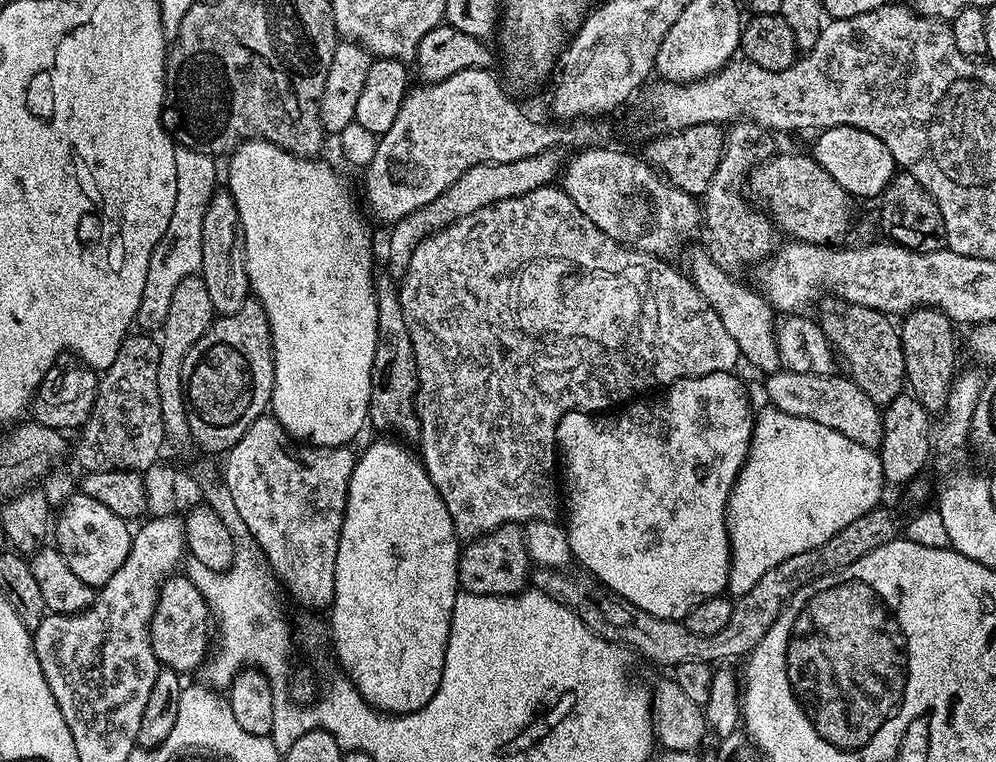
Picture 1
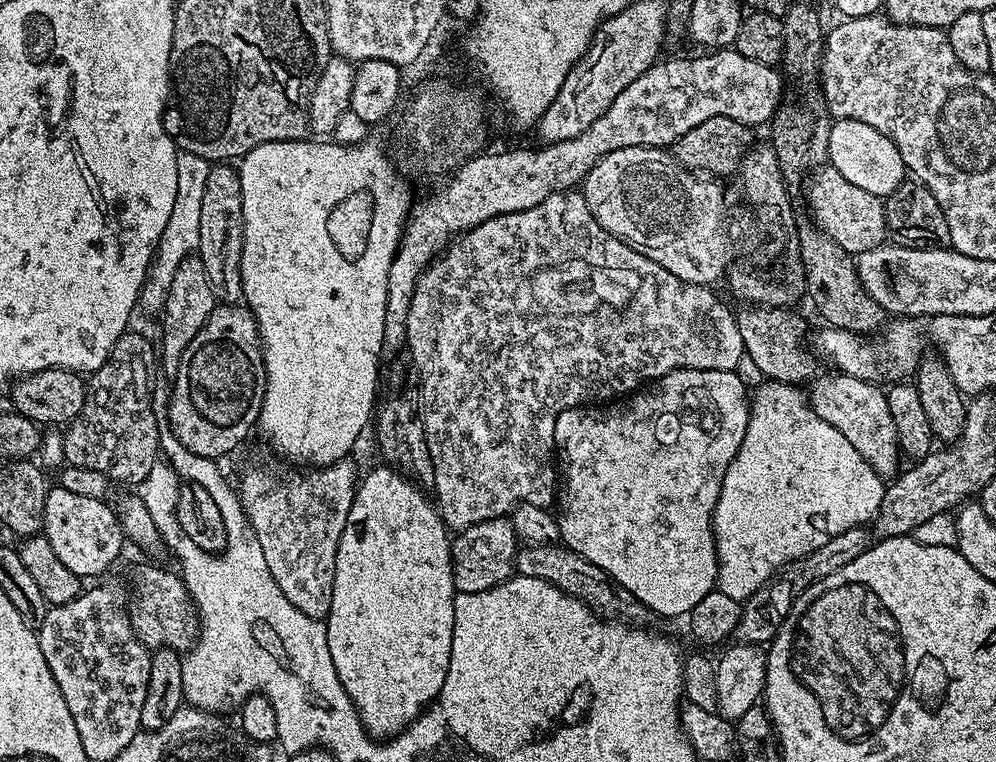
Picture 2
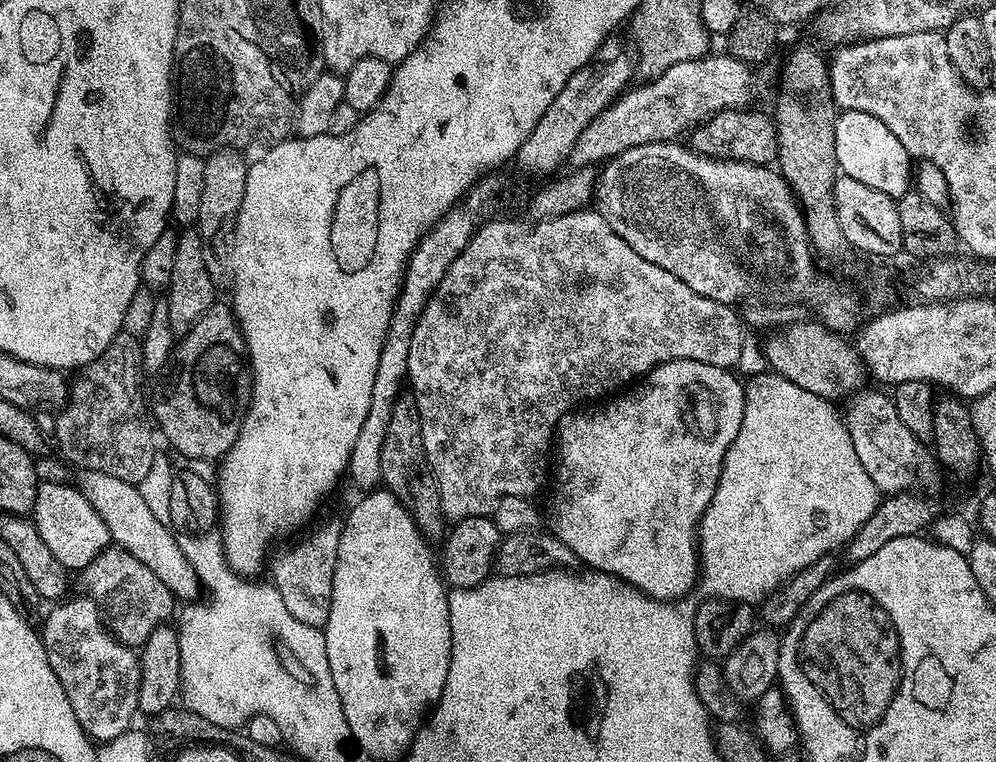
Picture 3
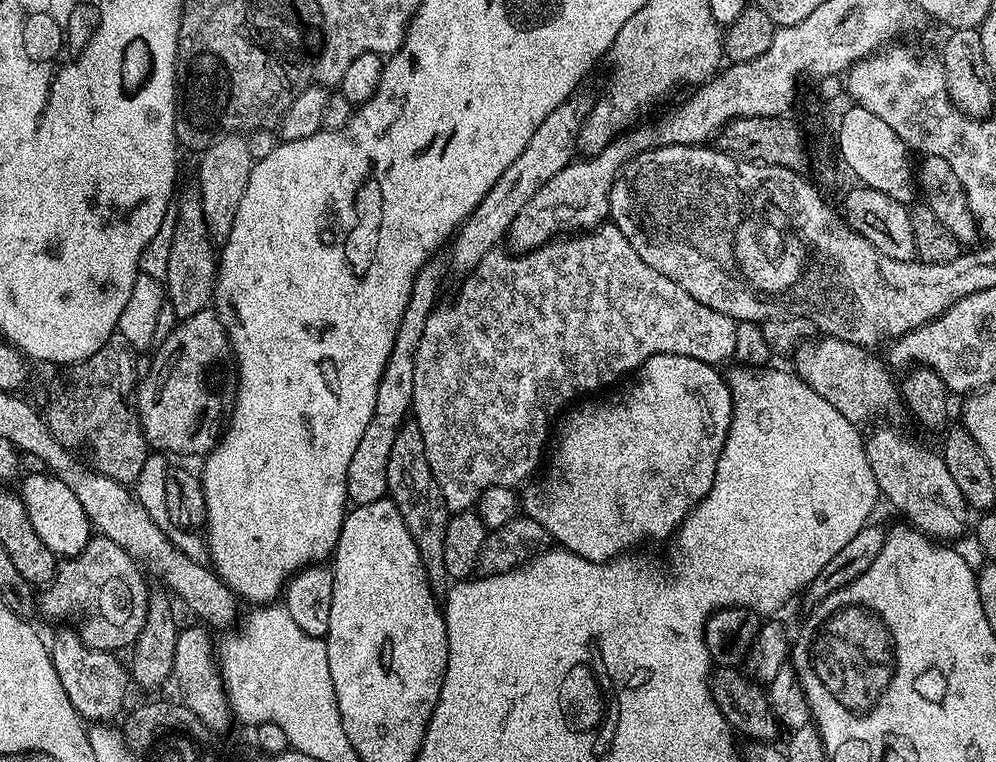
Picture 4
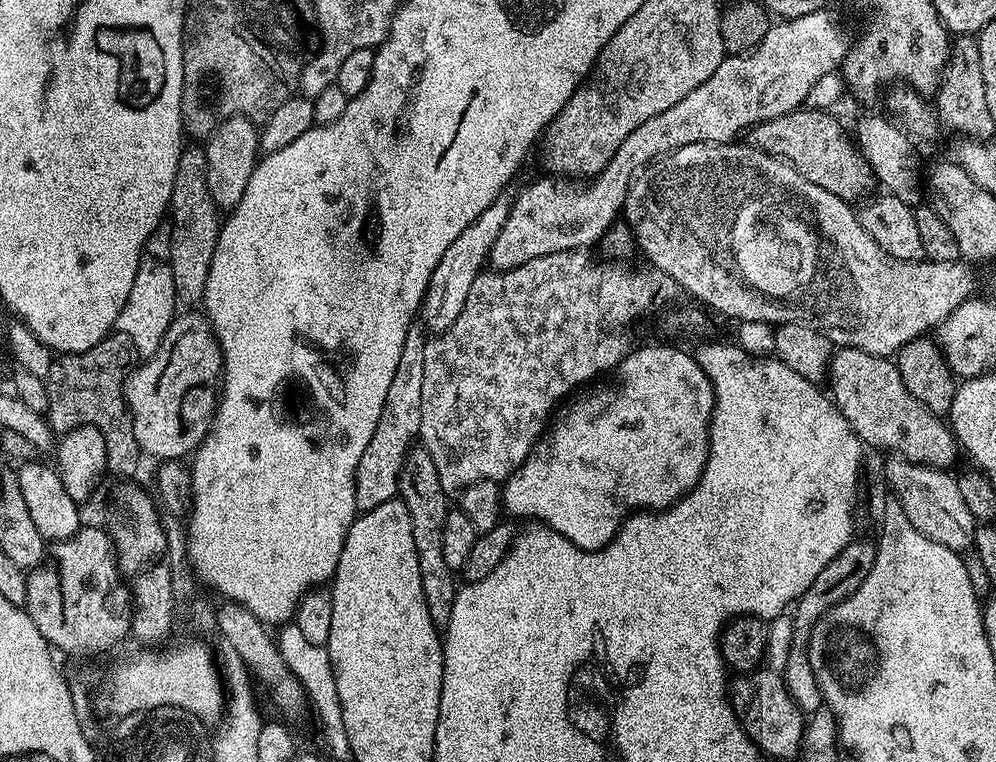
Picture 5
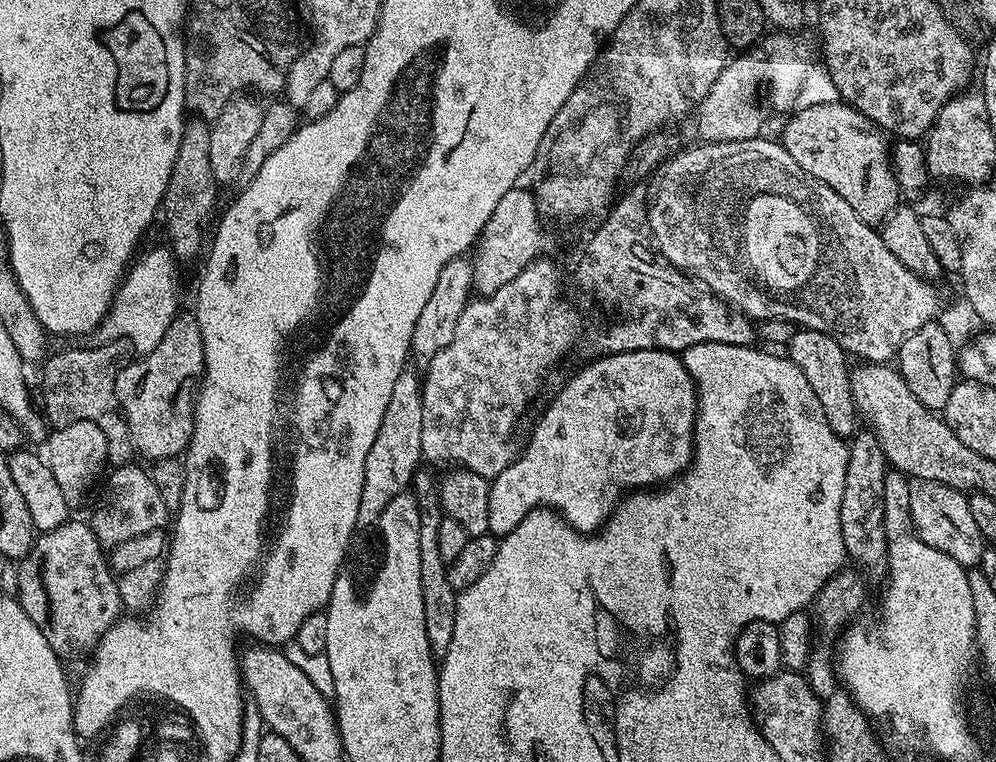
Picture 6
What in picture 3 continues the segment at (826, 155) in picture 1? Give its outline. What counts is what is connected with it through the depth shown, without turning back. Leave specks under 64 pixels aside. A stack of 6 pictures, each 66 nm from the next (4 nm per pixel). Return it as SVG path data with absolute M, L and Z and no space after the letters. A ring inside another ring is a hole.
M862 110L841 111L834 126L834 150L836 167L843 175L858 178L874 190L893 198L904 196L914 184L914 161L906 146L898 142L898 134L892 133L886 122L878 122L874 114Z

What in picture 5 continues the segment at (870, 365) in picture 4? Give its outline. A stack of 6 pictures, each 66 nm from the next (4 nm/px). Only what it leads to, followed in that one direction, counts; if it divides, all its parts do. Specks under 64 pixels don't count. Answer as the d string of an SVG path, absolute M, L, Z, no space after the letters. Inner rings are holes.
M837 347L830 365L831 399L846 418L852 431L865 445L885 448L901 460L925 464L931 468L951 469L958 445L952 429L941 417L931 412L902 382L895 359L866 354L866 350Z

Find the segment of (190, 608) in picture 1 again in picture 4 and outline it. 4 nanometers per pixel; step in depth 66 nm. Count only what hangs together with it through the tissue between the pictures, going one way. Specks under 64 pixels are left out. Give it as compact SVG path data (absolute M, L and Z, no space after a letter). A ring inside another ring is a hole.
M96 534L88 545L77 556L69 556L59 561L56 576L51 584L39 593L38 608L52 620L64 620L67 616L81 616L84 621L78 624L80 640L86 648L102 650L113 654L119 653L119 648L131 649L138 634L142 634L142 626L146 622L143 609L148 607L150 587L140 573L141 565L133 560L131 554L122 550L118 542L110 542L110 538Z

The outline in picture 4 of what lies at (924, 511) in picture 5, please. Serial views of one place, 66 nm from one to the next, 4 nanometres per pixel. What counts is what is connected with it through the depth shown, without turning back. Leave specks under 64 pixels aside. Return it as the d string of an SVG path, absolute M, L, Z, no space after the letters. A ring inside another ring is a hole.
M876 428L867 433L864 441L866 462L870 462L870 470L874 470L874 482L880 487L881 497L889 500L898 511L904 512L909 525L917 532L936 542L952 542L957 536L965 535L964 523L968 520L970 509L962 498L962 490L954 483L954 474L946 470L946 462L939 451L931 452L920 444L915 444L908 436L903 436L896 428Z

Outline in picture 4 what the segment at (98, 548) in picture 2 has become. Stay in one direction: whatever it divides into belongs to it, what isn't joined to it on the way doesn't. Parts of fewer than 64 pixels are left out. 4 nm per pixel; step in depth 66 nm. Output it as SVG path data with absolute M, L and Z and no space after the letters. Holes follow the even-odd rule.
M49 471L30 473L23 479L24 485L18 488L18 495L26 506L26 514L30 514L30 523L38 538L42 538L42 542L46 542L48 549L58 558L77 556L92 539L94 526L89 522L86 510L82 510L82 502L74 498L74 490Z

